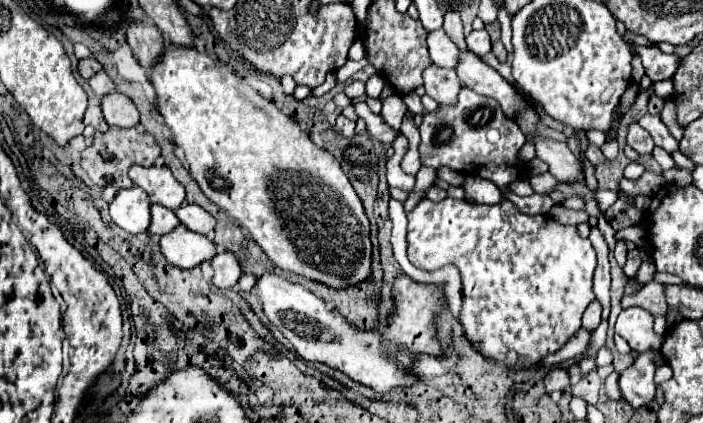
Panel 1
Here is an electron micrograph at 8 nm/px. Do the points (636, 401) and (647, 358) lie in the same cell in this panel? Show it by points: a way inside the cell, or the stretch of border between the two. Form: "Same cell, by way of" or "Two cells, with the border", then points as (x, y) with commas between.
Same cell, by way of (643, 401), (646, 381)

